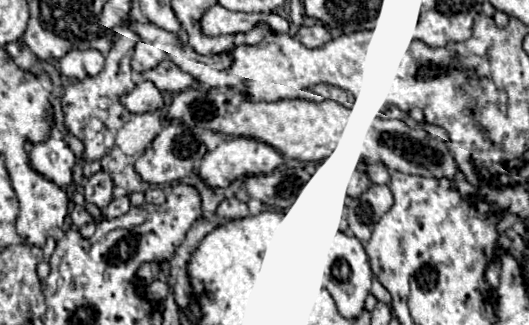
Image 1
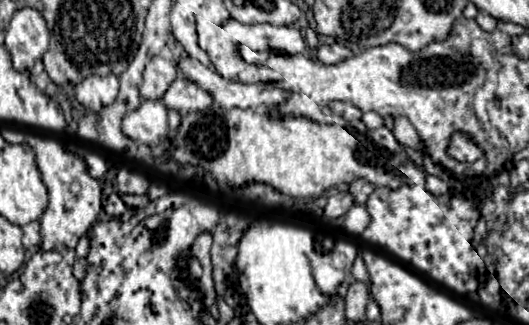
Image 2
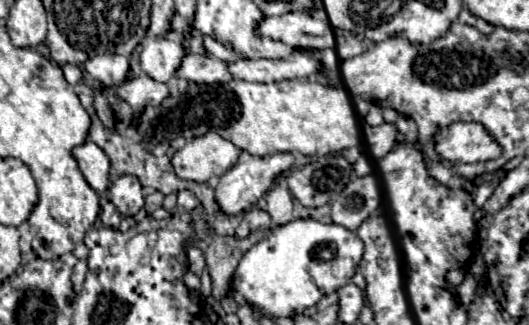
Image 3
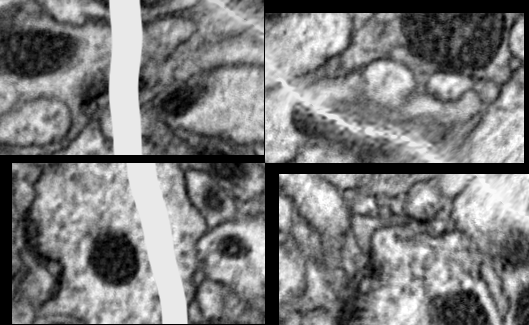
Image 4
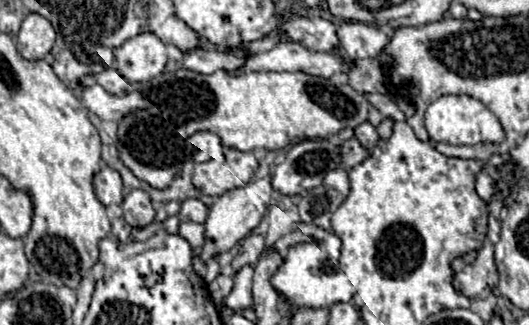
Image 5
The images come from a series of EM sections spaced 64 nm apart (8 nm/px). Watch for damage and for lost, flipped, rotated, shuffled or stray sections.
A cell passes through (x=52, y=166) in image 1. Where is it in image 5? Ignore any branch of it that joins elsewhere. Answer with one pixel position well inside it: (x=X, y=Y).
(x=109, y=185)

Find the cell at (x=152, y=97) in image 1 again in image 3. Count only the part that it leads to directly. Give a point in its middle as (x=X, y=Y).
(x=139, y=92)

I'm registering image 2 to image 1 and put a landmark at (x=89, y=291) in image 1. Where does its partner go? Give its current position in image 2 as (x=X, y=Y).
(x=121, y=288)

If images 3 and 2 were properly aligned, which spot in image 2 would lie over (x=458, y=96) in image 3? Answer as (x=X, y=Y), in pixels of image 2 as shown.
(x=455, y=97)

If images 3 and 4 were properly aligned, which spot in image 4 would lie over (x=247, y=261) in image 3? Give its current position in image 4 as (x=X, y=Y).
(x=308, y=267)

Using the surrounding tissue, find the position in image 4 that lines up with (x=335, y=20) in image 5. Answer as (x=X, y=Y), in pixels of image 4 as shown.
(x=187, y=14)

